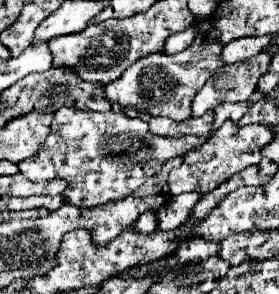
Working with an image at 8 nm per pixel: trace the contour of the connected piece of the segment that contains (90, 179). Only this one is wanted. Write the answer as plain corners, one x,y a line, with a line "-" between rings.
259,91
251,95
249,101
243,103
223,103
219,105
213,121
213,131
203,137
175,137
175,139
163,139
157,135
151,135
147,121
135,117
125,117
121,111
107,111
107,113
95,113
95,111
81,111
71,107
61,107
55,113
55,119
51,123
51,133
43,141
39,153
23,163
19,163
19,171
29,181
51,181
51,179
65,179
67,189
63,191
63,201
75,207
97,207
105,205
117,199
123,199
131,195
137,187
143,185
147,177
153,177
159,173
159,169
173,157
185,157
191,149
199,149
207,139
213,137
213,133
225,123
233,121
237,123
253,103
263,99

